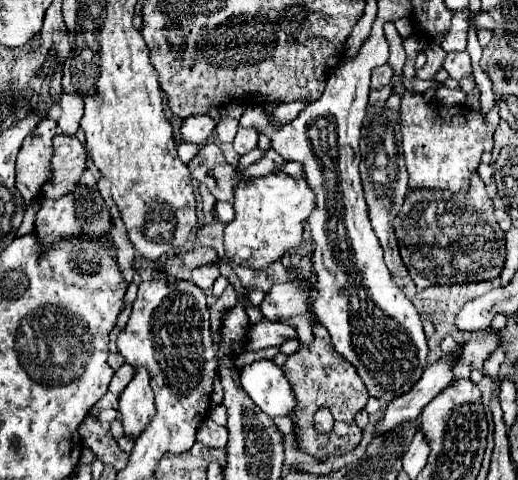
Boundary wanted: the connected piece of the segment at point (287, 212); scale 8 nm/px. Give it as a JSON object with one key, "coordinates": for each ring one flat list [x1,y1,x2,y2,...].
{"coordinates":[[271,173,253,181,239,183,233,197,235,219,225,225,225,257,251,269,267,269,273,261,303,239,303,221,315,209,315,195,305,179,293,179,285,173]]}

